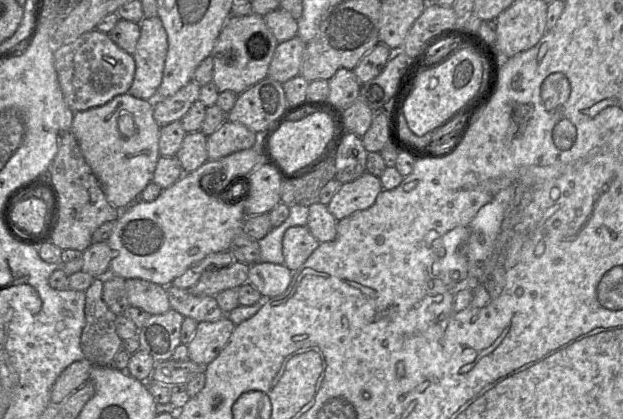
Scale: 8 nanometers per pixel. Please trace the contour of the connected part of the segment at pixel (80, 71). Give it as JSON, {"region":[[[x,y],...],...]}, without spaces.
{"region":[[[96,29],[57,48],[54,66],[65,103],[73,112],[102,106],[114,97],[127,93],[135,75],[133,55],[116,45],[108,34]]]}

